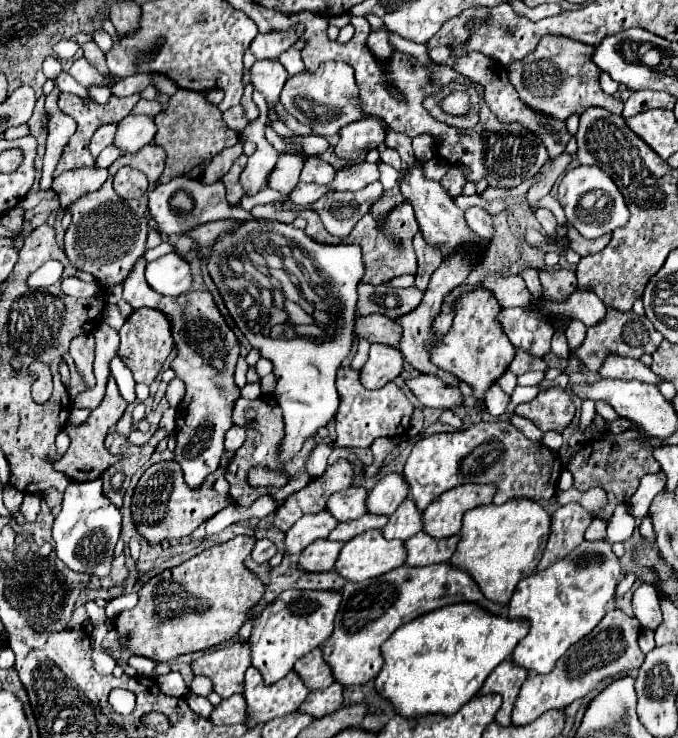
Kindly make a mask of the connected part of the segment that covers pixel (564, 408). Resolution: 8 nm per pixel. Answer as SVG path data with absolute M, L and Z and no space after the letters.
M550 388L534 400L516 406L514 414L532 420L542 432L554 430L562 434L564 428L572 424L576 406L564 389Z

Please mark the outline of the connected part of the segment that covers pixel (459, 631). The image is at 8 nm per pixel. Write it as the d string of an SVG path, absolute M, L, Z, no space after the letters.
M470 602L424 614L416 622L400 626L384 642L384 666L374 680L376 692L392 702L396 714L404 718L424 718L430 714L452 716L476 696L488 674L510 658L528 630L528 622L488 614Z

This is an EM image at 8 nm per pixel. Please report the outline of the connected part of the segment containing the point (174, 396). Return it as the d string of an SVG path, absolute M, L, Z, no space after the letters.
M174 378L170 384L168 384L168 390L166 390L166 400L170 406L178 406L180 400L184 398L184 382Z

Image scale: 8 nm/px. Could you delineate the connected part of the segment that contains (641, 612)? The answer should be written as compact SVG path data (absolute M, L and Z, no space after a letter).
M642 584L640 588L634 590L632 606L642 628L650 628L650 630L658 628L658 624L662 622L662 612L658 604L658 594L652 588L652 584Z

